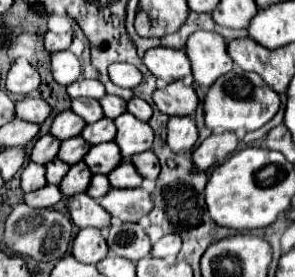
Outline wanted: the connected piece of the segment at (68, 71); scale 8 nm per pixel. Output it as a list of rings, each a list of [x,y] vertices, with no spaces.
[[[60,51],[52,55],[52,75],[56,83],[60,85],[70,85],[82,75],[80,59],[72,51]]]

